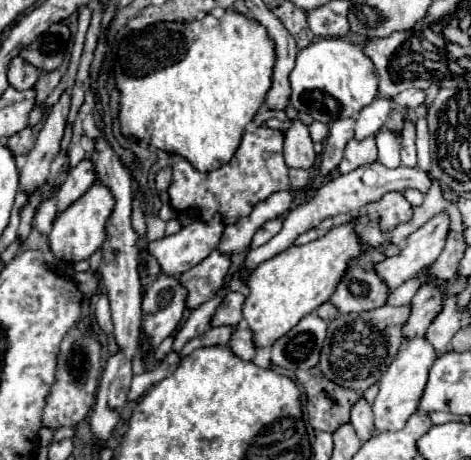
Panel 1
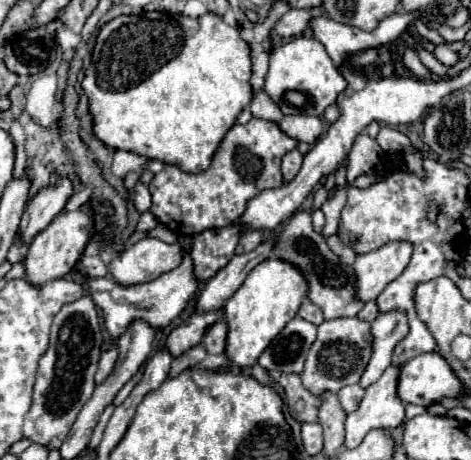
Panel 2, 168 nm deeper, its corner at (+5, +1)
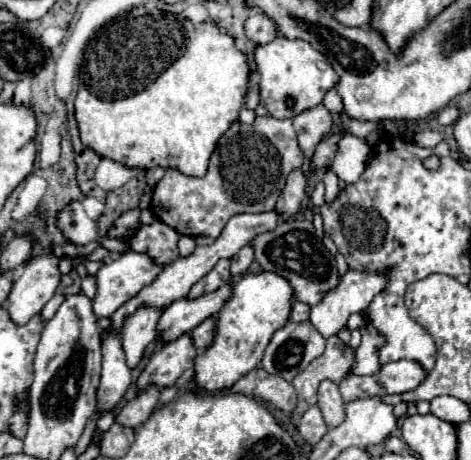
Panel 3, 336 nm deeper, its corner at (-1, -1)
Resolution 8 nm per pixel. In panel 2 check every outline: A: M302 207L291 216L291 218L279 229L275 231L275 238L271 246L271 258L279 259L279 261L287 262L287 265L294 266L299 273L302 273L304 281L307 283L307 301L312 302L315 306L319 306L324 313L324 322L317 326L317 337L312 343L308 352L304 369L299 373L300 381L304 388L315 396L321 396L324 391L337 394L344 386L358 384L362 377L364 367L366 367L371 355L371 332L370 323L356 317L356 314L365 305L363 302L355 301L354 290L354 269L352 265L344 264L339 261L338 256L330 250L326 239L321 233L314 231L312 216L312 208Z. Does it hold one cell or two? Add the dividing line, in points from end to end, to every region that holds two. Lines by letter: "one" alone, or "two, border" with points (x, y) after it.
A: two, border (355, 317), (339, 317), (324, 319)

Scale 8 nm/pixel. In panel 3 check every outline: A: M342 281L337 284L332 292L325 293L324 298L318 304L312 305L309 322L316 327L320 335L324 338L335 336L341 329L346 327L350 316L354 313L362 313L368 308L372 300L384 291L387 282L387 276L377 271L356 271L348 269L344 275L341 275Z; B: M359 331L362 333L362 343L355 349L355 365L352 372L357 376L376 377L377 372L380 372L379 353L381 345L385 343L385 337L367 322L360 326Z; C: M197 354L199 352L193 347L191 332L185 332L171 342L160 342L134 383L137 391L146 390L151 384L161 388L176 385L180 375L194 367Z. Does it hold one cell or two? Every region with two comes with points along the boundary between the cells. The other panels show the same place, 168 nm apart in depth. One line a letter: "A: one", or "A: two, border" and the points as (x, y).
A: one
B: one
C: one

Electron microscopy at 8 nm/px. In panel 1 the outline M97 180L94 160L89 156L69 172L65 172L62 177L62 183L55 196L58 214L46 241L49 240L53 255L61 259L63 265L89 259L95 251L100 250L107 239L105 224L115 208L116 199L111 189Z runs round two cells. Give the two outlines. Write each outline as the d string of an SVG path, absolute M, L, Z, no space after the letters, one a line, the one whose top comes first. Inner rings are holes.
M89 156L69 172L65 172L59 191L55 196L58 212L65 211L72 203L75 203L97 180L94 160Z
M96 181L75 203L72 203L65 211L58 212L46 241L49 240L49 247L51 247L53 255L57 259L61 259L63 265L72 265L89 259L95 251L100 250L103 242L107 239L105 224L115 208L115 202L116 199L112 195L111 189Z

